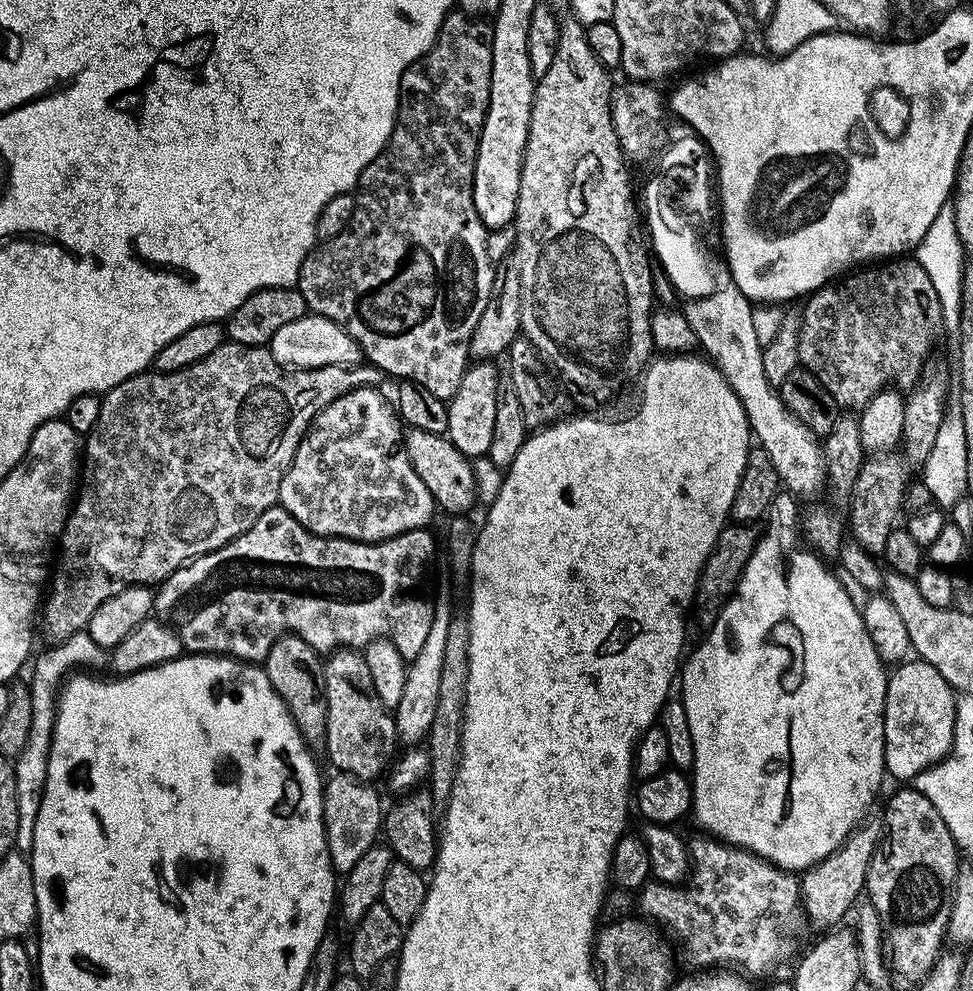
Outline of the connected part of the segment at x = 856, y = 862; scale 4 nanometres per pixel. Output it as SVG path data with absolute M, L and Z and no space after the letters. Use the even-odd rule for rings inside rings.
M871 822L856 829L848 840L834 854L830 854L820 864L809 868L802 876L802 912L820 930L828 930L839 925L844 915L853 911L854 905L865 891L868 882L868 868L876 845L880 843L881 829ZM837 923L837 924L836 924ZM832 924L832 925L831 925Z

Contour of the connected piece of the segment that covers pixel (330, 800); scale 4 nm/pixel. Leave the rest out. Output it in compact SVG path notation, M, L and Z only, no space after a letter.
M349 774L327 777L324 790L324 838L326 851L337 873L347 874L377 843L376 835L382 832L380 796L371 783Z

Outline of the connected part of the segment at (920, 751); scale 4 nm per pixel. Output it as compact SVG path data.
M909 658L889 675L884 699L884 766L891 779L893 776L900 780L896 782L915 781L920 772L950 755L957 699L946 678L925 660Z

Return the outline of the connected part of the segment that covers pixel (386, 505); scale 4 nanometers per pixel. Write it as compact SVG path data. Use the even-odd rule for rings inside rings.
M356 388L327 404L316 415L292 464L280 483L279 507L285 508L308 532L316 536L339 536L341 540L360 540L378 544L416 528L427 529L428 519L438 505L432 499L426 482L418 478L402 439L402 421L393 405L374 388Z

